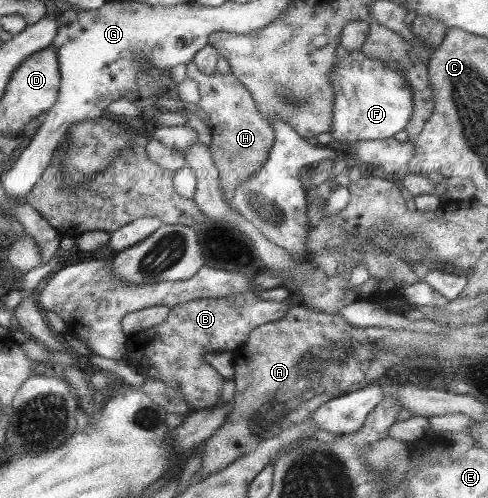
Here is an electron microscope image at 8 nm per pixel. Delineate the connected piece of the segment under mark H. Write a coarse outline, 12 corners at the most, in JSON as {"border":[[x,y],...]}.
{"border":[[192,61],[226,200],[266,161],[273,131],[230,71]]}

